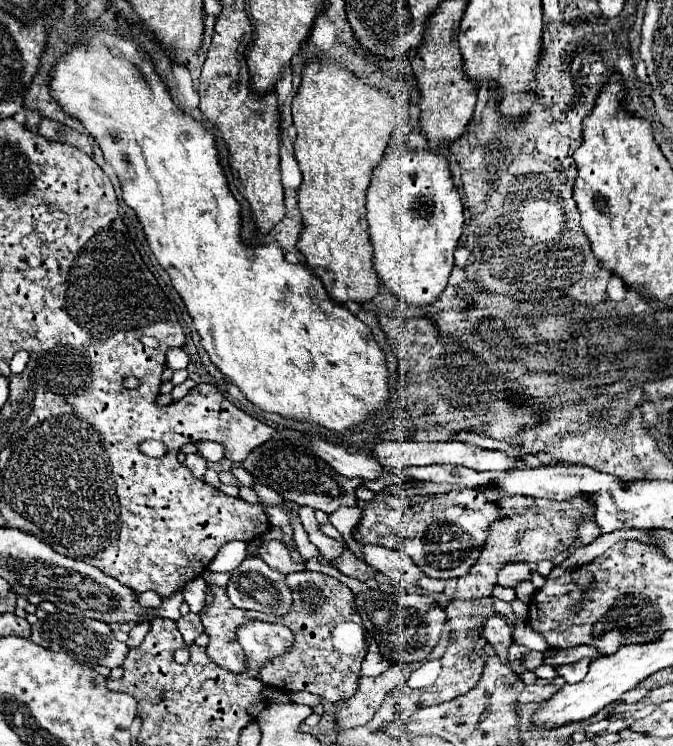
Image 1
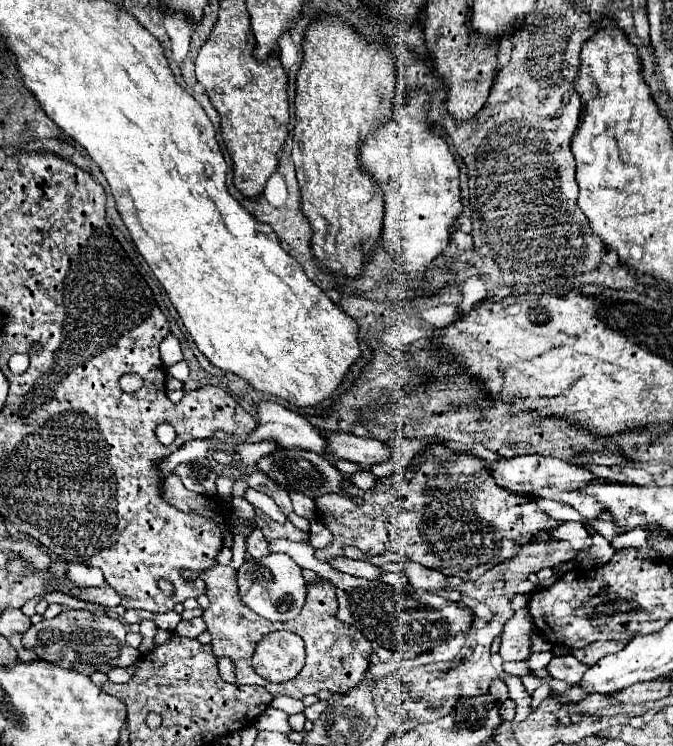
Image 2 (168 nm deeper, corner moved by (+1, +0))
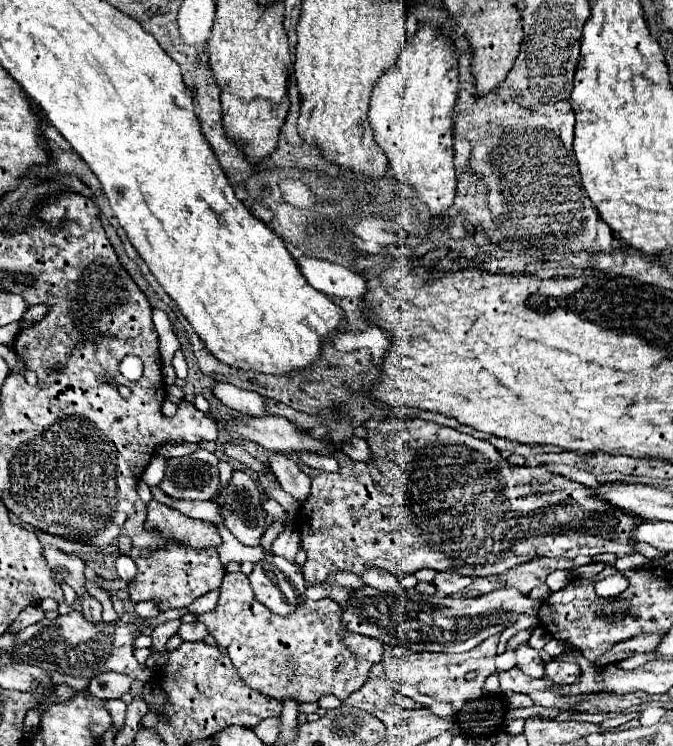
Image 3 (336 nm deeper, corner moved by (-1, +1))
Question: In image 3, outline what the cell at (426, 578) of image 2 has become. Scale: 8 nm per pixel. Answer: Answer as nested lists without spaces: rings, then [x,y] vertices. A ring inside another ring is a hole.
[[[437,573],[433,579],[433,585],[439,595],[455,595],[455,593],[461,593],[471,581],[473,581],[471,577],[463,577],[457,573]]]

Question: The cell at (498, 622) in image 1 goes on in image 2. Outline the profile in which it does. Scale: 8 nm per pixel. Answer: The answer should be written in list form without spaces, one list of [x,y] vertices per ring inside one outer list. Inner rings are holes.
[[[527,608],[515,612],[501,632],[501,658],[503,660],[529,660],[531,656],[533,622]]]

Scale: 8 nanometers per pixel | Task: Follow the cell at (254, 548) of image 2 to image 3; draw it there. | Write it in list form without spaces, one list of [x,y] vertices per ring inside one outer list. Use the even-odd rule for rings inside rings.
[[[233,471],[225,495],[227,499],[225,505],[221,507],[225,517],[225,527],[243,545],[255,547],[261,541],[261,533],[265,533],[263,501],[267,499],[267,493],[263,493],[259,483],[247,473]]]

